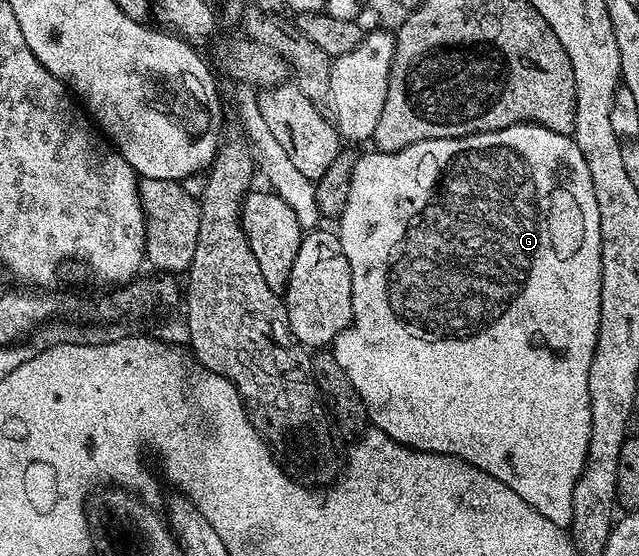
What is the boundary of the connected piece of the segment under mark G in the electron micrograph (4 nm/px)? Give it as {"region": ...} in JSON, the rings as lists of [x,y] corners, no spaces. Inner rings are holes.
{"region":[[[519,123],[510,125],[506,129],[474,133],[466,137],[453,139],[427,139],[418,141],[401,151],[369,150],[369,155],[361,154],[354,165],[354,173],[350,177],[350,197],[346,201],[346,209],[338,220],[338,234],[340,244],[346,253],[346,261],[350,261],[352,274],[352,324],[337,337],[330,350],[332,356],[342,365],[342,373],[350,377],[350,385],[363,401],[368,414],[368,423],[375,430],[386,433],[394,441],[404,447],[412,447],[415,451],[429,451],[439,455],[453,455],[464,459],[470,465],[490,473],[502,485],[514,489],[526,505],[530,505],[542,517],[554,521],[554,525],[568,529],[572,526],[574,513],[574,487],[586,465],[586,455],[590,445],[590,361],[594,361],[594,349],[598,341],[598,327],[600,325],[600,310],[602,309],[602,249],[600,248],[600,218],[598,217],[598,201],[594,197],[594,185],[590,177],[590,169],[586,169],[586,157],[582,157],[582,149],[578,149],[576,140],[571,135],[554,133],[537,123]]]}

